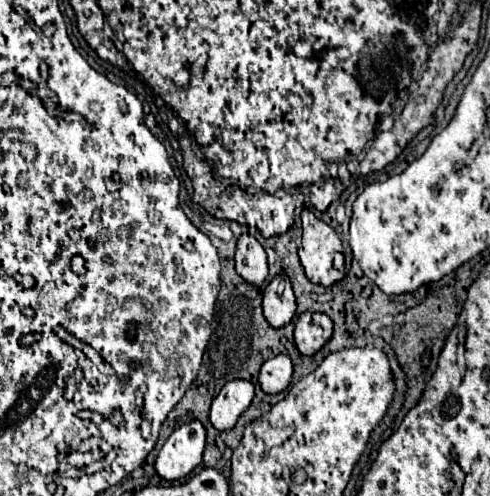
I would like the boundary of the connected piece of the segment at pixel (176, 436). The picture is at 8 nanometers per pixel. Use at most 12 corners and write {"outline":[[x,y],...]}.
{"outline":[[182,424],[156,456],[164,480],[186,478],[200,462],[206,430]]}

